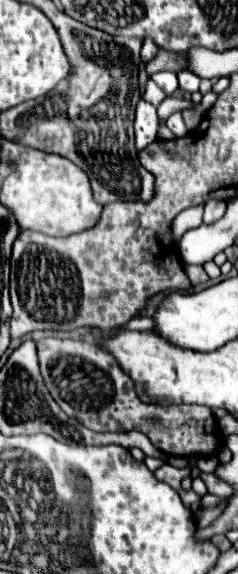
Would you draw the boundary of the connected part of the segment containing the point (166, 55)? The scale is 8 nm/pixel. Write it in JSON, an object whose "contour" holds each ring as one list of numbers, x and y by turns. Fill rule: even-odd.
{"contour":[[160,49,158,55,150,63,146,63,146,71,148,73,156,73,156,71,182,71,184,63,186,63,184,55]]}

